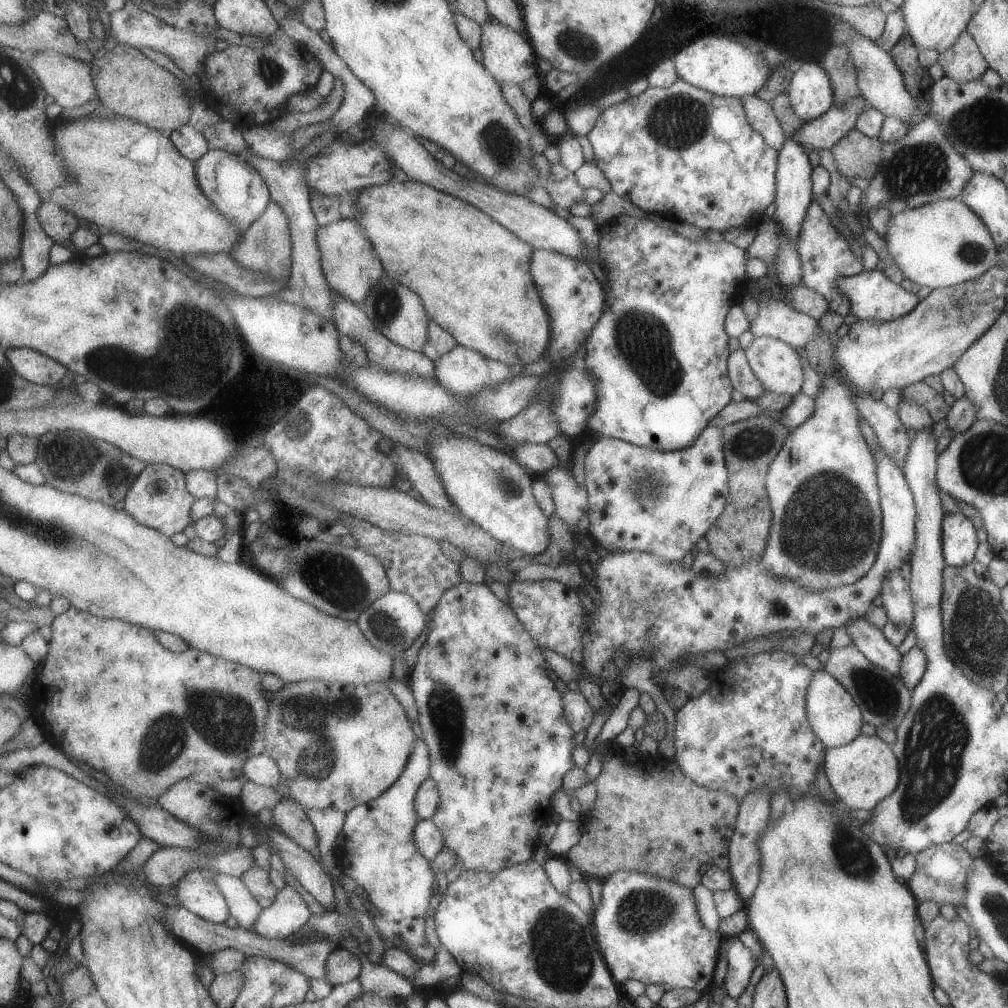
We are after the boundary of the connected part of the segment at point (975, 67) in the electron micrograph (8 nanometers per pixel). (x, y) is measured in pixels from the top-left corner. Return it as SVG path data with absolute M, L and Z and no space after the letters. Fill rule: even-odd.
M967 31L962 32L948 50L939 53L937 62L944 70L944 75L958 83L978 80L989 68Z

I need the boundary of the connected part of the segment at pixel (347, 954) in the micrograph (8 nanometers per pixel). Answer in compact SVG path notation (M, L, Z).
M340 946L329 959L327 982L336 986L337 989L344 984L360 979L364 973L362 960L345 947Z

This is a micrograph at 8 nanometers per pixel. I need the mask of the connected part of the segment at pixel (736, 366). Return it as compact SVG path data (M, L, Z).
M739 349L731 352L727 368L732 387L742 394L744 399L756 400L758 396L768 394L768 390L762 386L760 380L750 369L744 350Z

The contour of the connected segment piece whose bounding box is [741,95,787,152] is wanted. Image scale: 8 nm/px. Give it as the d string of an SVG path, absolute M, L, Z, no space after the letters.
M745 95L741 100L748 123L766 140L768 146L780 152L787 137L771 104L761 100L757 95Z

